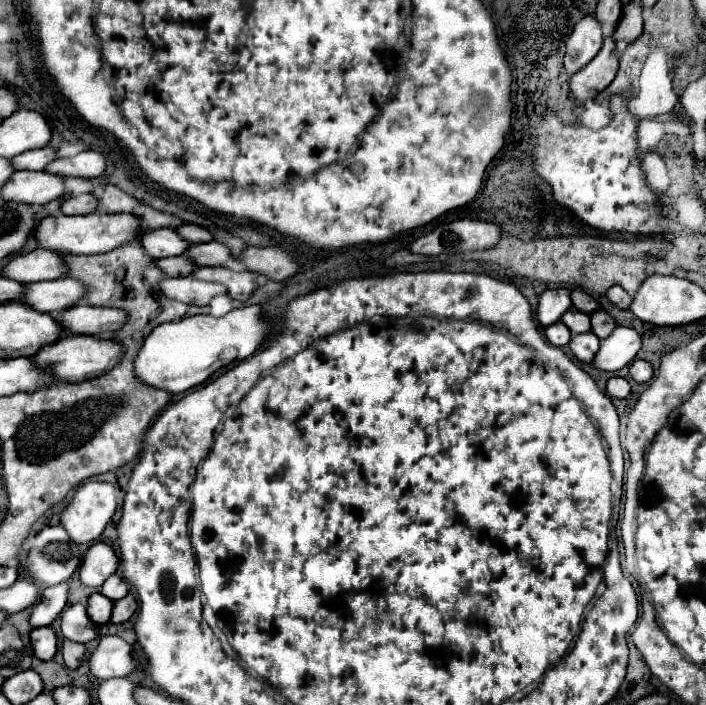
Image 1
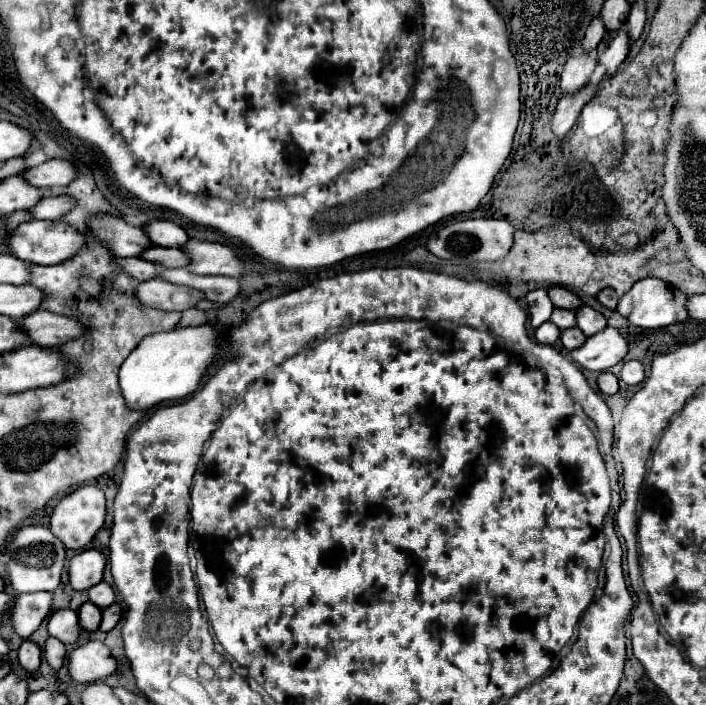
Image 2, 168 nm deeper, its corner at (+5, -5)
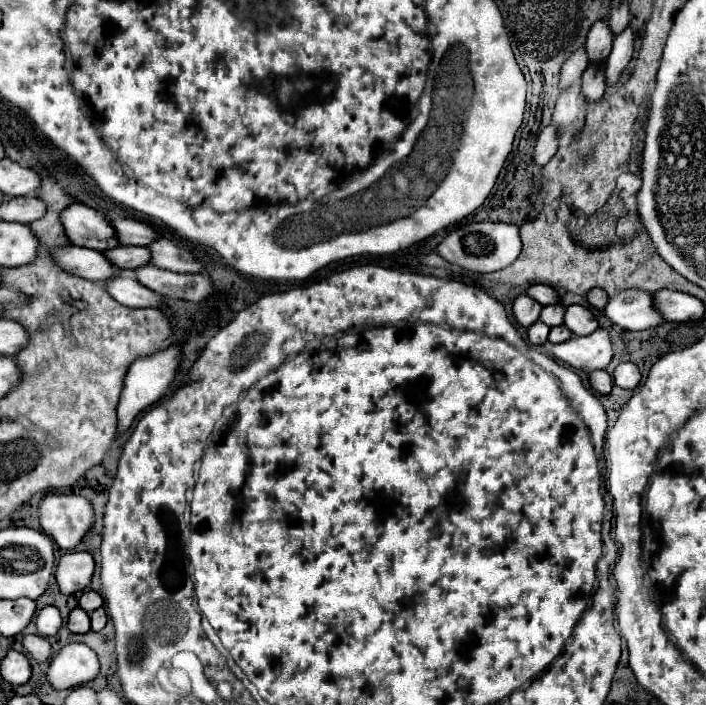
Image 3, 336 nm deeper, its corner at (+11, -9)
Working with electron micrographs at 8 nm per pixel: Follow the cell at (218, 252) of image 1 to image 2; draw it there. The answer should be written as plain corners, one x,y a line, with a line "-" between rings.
151,247
147,253
139,255
141,259
155,261
161,267
187,267
189,259
181,249
167,249
167,247

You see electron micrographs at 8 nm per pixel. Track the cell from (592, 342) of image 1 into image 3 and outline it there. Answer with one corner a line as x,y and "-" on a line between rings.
559,325
559,327
553,327
551,333
549,333
549,341
551,343
565,343
573,337
573,333
565,327
565,325

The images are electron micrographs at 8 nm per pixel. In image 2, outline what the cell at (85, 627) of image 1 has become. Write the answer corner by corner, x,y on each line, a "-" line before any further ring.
73,609
53,611
47,621
47,629
49,629
49,635
57,637
61,643
75,643
81,633
79,619

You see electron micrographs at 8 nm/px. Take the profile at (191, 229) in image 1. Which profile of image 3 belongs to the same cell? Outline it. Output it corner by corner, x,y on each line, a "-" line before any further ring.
115,219
113,227
117,229
117,237
121,237
123,245
149,247
153,241
159,239
159,233
151,225
135,219

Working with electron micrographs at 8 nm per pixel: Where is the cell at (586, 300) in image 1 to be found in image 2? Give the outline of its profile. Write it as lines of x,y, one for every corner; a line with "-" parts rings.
549,287
547,293
549,293
549,299
551,299
551,303
555,307
571,309
571,311
575,311
575,309
581,307
581,299
575,293
571,293
571,291
563,289
563,287

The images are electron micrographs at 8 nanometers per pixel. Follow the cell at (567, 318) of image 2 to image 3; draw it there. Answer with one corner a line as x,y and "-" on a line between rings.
547,305
547,307
543,307
539,321
543,321
549,327
559,327
563,323
563,313
565,313
565,309
561,305

